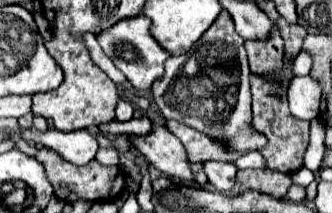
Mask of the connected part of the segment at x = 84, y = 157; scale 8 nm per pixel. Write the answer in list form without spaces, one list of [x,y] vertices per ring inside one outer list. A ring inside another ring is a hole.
[[[48,128],[46,131],[27,129],[21,133],[23,139],[33,139],[35,143],[41,143],[44,147],[57,152],[65,161],[75,163],[75,165],[87,165],[97,149],[99,141],[97,135],[89,133],[87,129],[77,129],[77,131],[62,132],[56,128]]]

